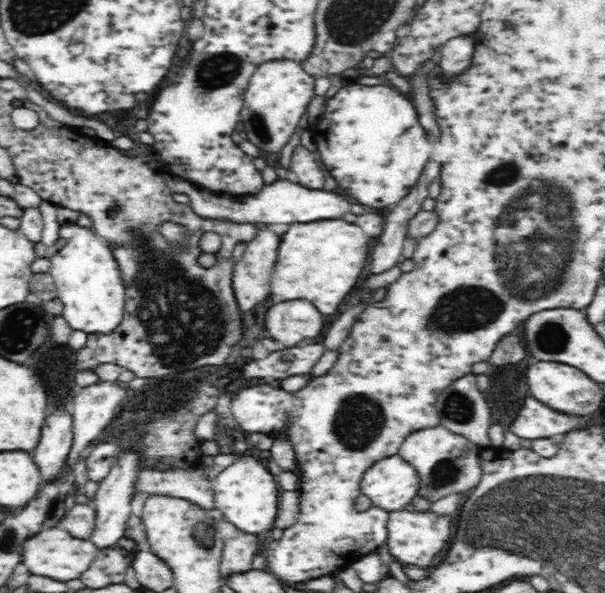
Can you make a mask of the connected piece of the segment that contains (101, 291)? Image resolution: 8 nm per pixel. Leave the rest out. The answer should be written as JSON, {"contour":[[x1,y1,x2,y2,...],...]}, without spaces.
{"contour":[[75,224,60,226,60,244,54,248,56,254,51,258,50,274,57,290,57,299,61,300,60,315,75,331,85,331,89,336,105,337,111,335,120,326,124,318,125,288,121,285,121,272,106,240,97,236,93,230,81,229]]}

